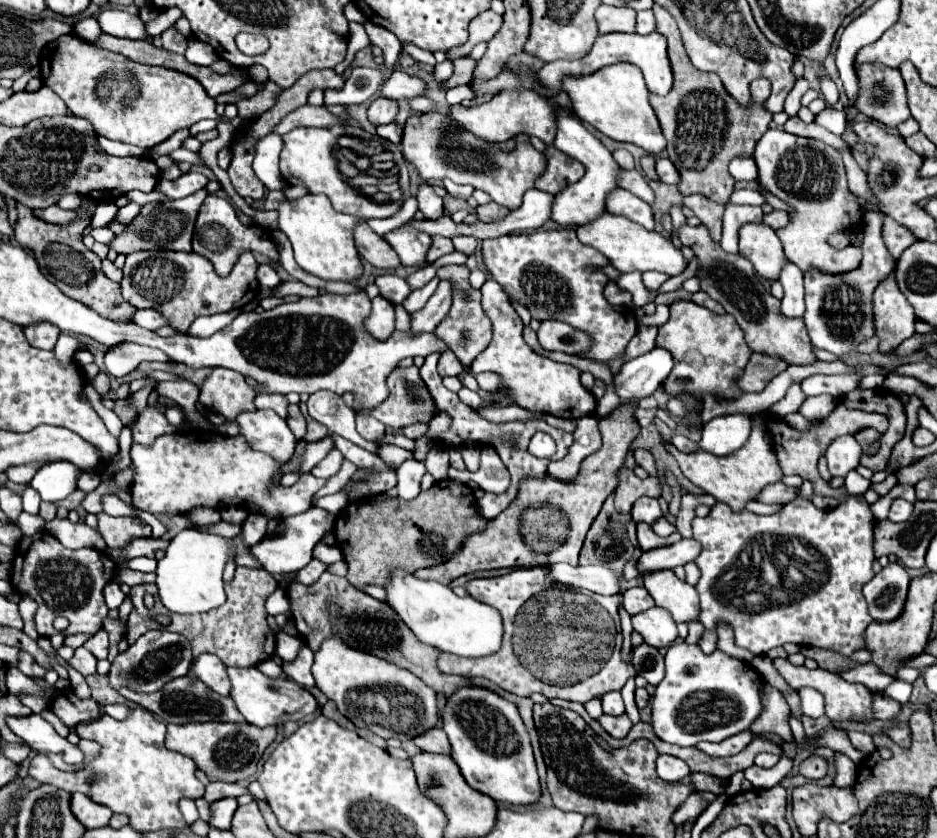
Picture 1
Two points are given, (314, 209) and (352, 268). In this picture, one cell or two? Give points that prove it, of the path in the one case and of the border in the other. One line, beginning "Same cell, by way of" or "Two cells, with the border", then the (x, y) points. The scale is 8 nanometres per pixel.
Same cell, by way of (339, 263)

